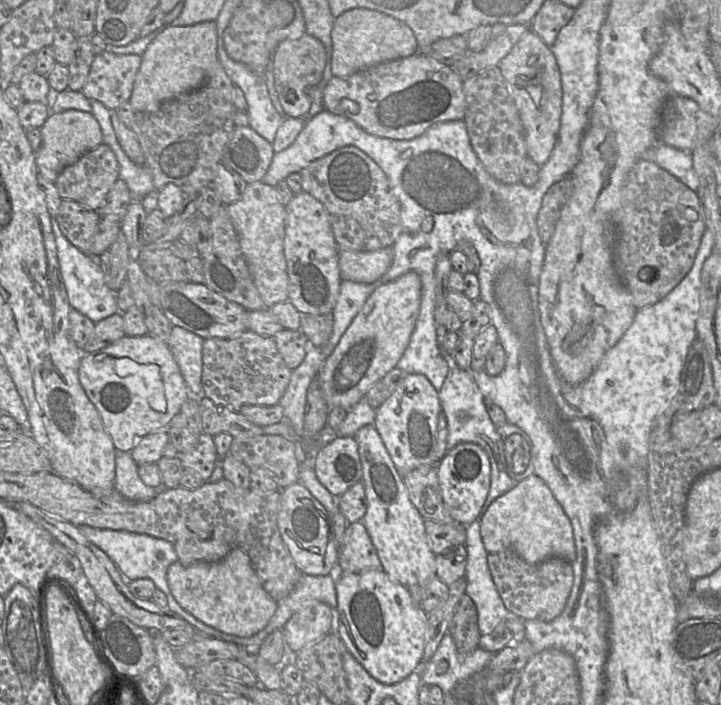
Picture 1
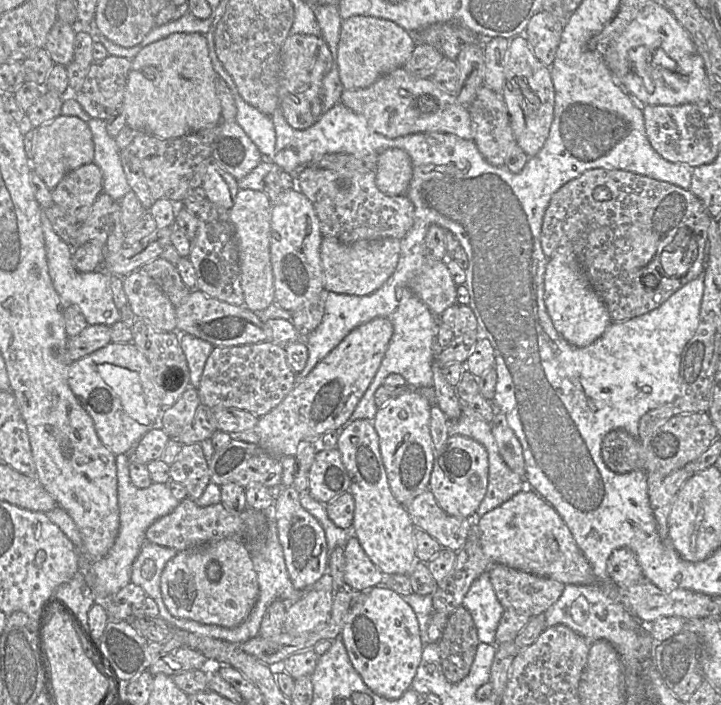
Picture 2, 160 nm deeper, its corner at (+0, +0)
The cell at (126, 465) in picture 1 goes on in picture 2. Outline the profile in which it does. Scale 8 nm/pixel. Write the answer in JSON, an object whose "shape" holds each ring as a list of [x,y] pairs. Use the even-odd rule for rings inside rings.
{"shape":[[[125,454],[115,456],[117,471],[117,495],[119,507],[119,532],[109,552],[91,563],[94,572],[92,591],[95,603],[109,599],[131,582],[132,565],[146,541],[147,529],[159,518],[171,513],[179,504],[168,483],[152,483],[147,488],[136,487],[130,478],[131,459]]]}

